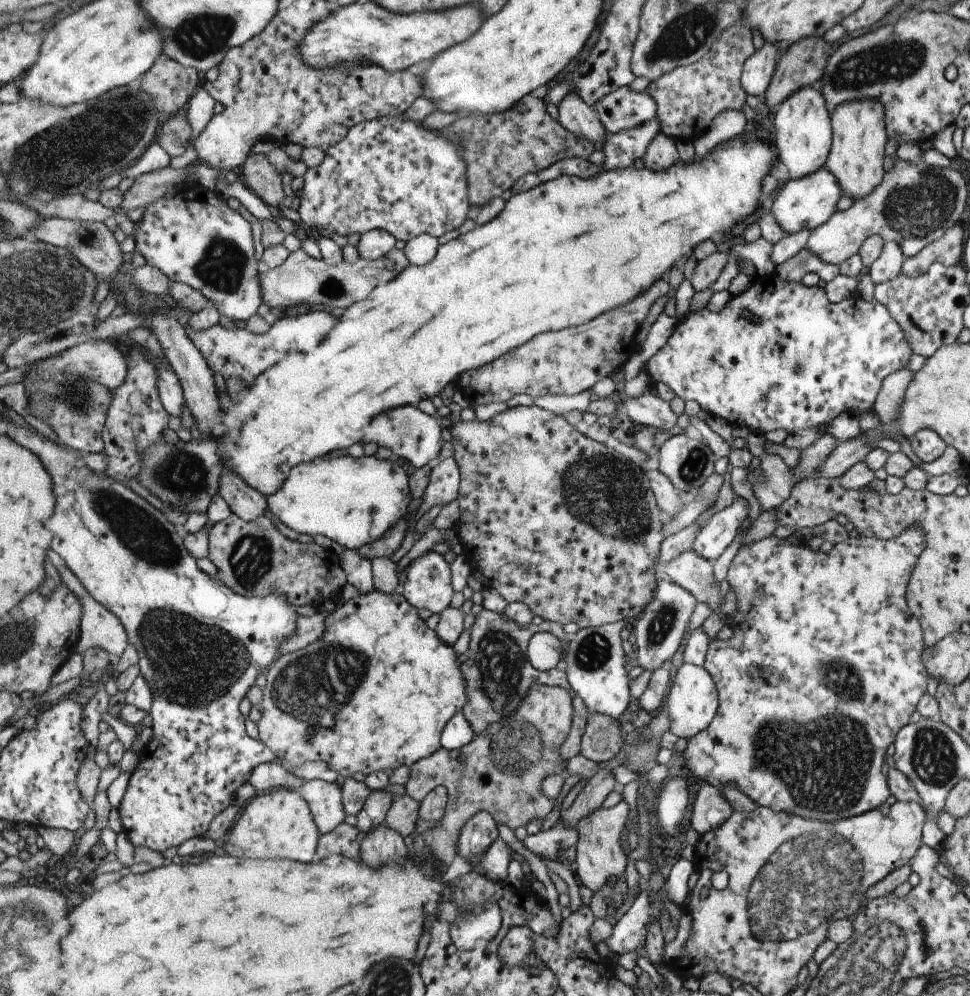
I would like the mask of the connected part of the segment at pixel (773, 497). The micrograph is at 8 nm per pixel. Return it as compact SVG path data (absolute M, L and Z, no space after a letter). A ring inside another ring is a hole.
M763 454L759 460L761 462L757 470L763 472L765 480L757 486L751 486L751 490L757 496L763 512L773 512L791 496L791 490L795 486L793 470L785 466L781 456Z

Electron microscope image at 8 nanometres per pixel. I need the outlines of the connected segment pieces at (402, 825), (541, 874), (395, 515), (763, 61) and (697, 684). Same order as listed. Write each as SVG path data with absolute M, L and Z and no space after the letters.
M395 796L395 804L387 814L385 824L399 830L403 836L409 836L415 832L415 824L421 818L421 802L413 796Z
M497 822L497 828L499 828L499 838L501 840L505 840L511 848L513 848L513 852L517 852L517 854L521 854L525 860L527 860L527 864L529 864L529 870L531 870L531 874L545 886L545 898L543 898L543 902L545 902L545 906L549 908L549 912L555 916L555 920L561 924L563 922L563 918L561 918L561 908L559 908L559 904L557 904L557 898L559 898L559 894L557 894L557 890L555 890L555 886L553 886L553 882L549 880L549 876L547 876L547 866L545 866L545 862L541 860L541 858L537 858L535 854L531 854L529 850L525 850L523 848L523 844L515 838L515 834L513 834L513 830L509 828L509 826L505 826L505 824L501 824L501 822Z
M353 454L345 458L335 458L335 460L317 460L301 466L301 476L299 476L299 466L295 472L289 474L291 478L285 480L285 486L273 494L267 496L269 510L273 516L277 516L285 526L299 534L309 534L317 536L323 534L335 542L339 542L347 550L361 550L367 544L377 542L383 538L401 518L405 516L411 498L411 488L409 488L409 476L407 476L407 464L399 462L395 458L383 462L377 460L375 456L367 458L365 454Z
M765 42L759 50L755 50L747 62L743 64L743 74L741 74L741 88L747 94L753 96L763 96L767 92L767 86L773 78L775 72L775 54L779 48L773 42Z
M683 664L677 670L677 674L669 686L667 700L663 700L665 710L669 714L669 732L675 734L677 738L685 738L685 740L703 732L717 712L717 706L719 706L717 700L719 700L719 696L717 696L717 688L715 688L711 674L707 674L707 670L703 666L699 668L699 666Z

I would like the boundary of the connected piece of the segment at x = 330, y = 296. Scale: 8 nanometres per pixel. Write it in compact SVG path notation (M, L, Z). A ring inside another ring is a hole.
M393 248L385 258L377 262L359 258L359 262L355 264L343 262L339 266L331 266L323 258L315 260L307 256L305 250L299 250L291 254L281 268L275 268L275 270L269 268L269 272L261 274L263 298L265 298L265 304L279 310L285 310L293 304L309 304L311 308L331 312L335 308L349 308L355 302L367 300L373 290L377 290L385 282L393 282L395 276L407 270L409 266L413 266L413 262L409 260L407 252L403 252L401 248Z

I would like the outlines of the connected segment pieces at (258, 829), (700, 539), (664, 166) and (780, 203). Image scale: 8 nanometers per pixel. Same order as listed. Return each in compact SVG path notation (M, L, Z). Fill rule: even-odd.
M273 790L263 796L253 798L241 810L241 818L231 830L227 852L237 858L257 858L257 860L293 860L303 864L313 864L319 854L319 842L323 832L315 820L309 800L301 790Z
M735 498L733 504L723 508L721 512L713 514L699 530L699 534L693 540L691 550L697 552L697 556L709 560L719 558L725 548L731 546L735 536L739 534L741 522L749 516L749 504L743 498Z
M661 132L649 142L645 156L643 156L645 168L649 168L653 172L669 170L671 166L675 166L679 162L681 162L681 158L679 158L673 138L669 138L667 134L661 134Z
M825 166L811 172L809 176L803 176L799 180L789 180L781 192L777 192L777 198L771 206L771 212L777 220L777 224L791 236L801 230L815 230L821 224L825 224L837 210L835 204L843 196L843 190L839 182L835 180L835 174L831 174Z

